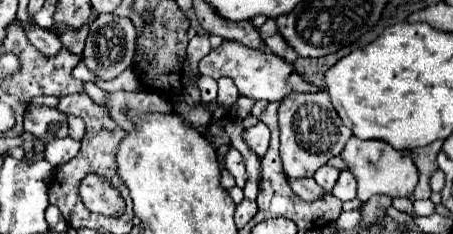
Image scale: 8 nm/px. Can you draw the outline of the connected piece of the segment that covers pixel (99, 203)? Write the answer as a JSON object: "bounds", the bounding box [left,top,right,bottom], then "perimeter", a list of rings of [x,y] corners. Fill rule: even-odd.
{"bounds":[81,173,125,217],"perimeter":[[[93,173],[81,181],[81,199],[93,213],[119,217],[125,211],[125,201],[119,191]]]}

